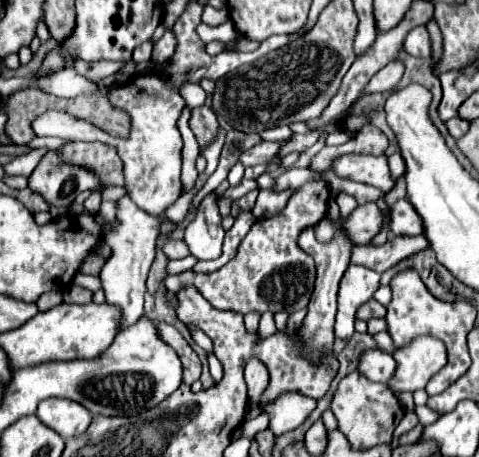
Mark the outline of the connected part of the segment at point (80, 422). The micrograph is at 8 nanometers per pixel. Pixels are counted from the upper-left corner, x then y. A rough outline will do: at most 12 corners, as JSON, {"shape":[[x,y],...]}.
{"shape":[[67,398],[39,402],[37,416],[61,438],[79,436],[91,414]]}

